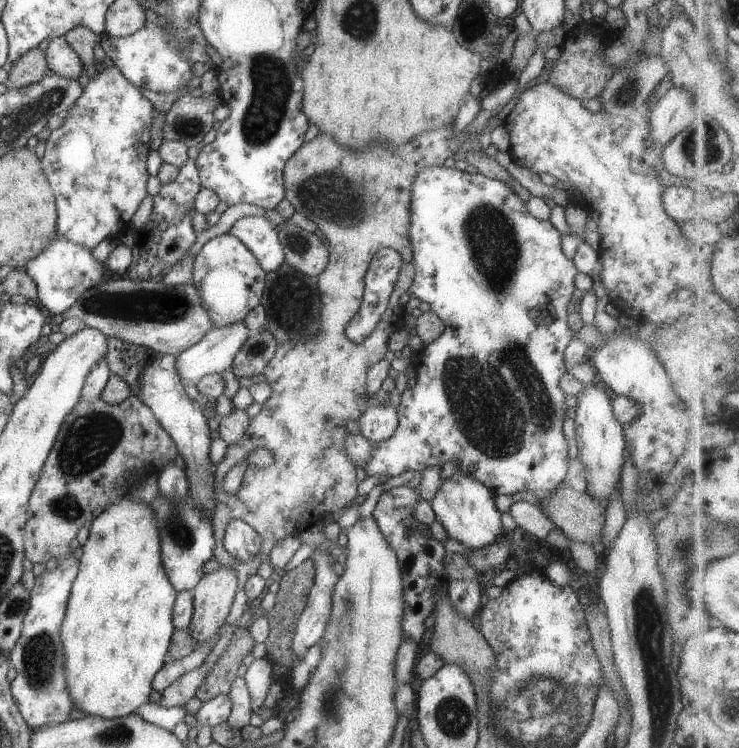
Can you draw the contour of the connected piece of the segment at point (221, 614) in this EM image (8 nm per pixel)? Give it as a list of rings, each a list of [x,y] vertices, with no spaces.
[[[221,565],[214,572],[203,573],[192,588],[193,612],[187,628],[191,630],[197,647],[209,643],[222,630],[235,590],[235,570]]]

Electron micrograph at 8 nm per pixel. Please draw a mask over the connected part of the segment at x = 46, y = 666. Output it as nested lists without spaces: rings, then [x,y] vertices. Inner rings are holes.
[[[71,554],[58,562],[53,570],[44,570],[34,578],[19,638],[8,652],[9,665],[16,672],[15,678],[10,682],[11,696],[31,732],[37,730],[39,726],[65,721],[73,708],[73,702],[65,686],[63,644],[59,638],[59,631],[65,618],[65,606],[77,570],[78,562]]]

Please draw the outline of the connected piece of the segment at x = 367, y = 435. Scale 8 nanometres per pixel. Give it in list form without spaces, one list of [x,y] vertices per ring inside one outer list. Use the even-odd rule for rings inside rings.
[[[372,402],[356,421],[359,426],[359,435],[365,440],[383,442],[393,434],[398,418],[396,408],[393,406]]]

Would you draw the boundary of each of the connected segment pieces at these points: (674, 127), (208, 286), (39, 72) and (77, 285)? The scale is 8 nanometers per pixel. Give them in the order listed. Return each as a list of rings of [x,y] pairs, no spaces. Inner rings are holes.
[[[670,87],[654,105],[649,114],[649,136],[653,146],[665,146],[689,122],[699,118],[691,108],[691,94],[683,88]]]
[[[229,233],[215,236],[201,246],[192,260],[192,285],[199,291],[211,329],[243,320],[259,304],[265,288],[265,273],[249,249]]]
[[[33,46],[19,60],[7,67],[7,88],[23,88],[35,84],[47,69],[45,54],[38,46]]]
[[[56,234],[51,236],[45,250],[41,250],[35,258],[31,258],[22,270],[35,284],[36,304],[51,314],[65,312],[69,306],[73,306],[73,302],[81,292],[89,290],[89,287],[95,286],[99,280],[107,276],[104,263],[97,262],[93,258],[92,250],[73,244],[65,238],[59,238]]]

